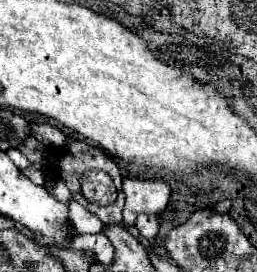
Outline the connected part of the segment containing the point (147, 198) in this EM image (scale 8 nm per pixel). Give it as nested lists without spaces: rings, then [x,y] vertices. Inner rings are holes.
[[[124,179],[122,191],[126,195],[124,223],[134,225],[140,213],[162,213],[170,203],[170,187],[156,179]]]

